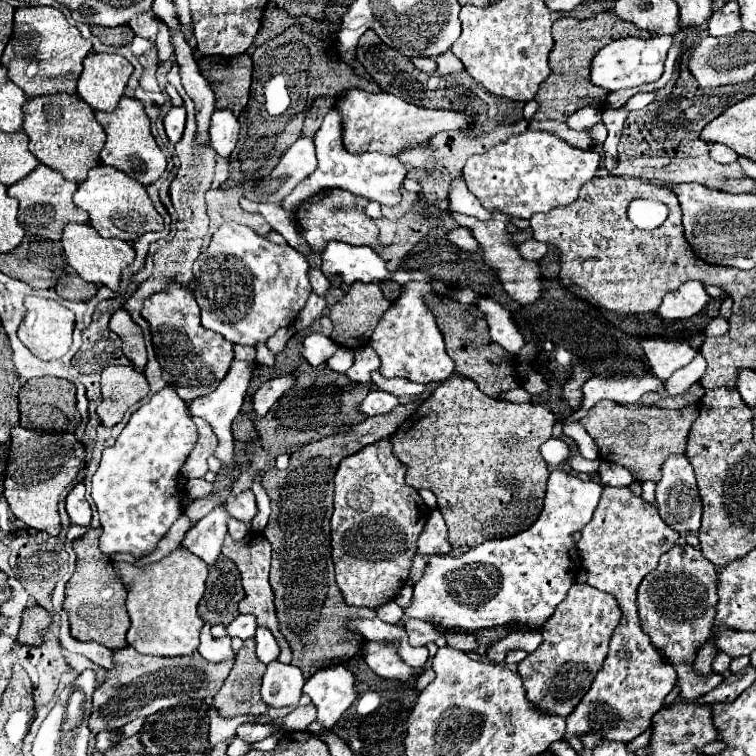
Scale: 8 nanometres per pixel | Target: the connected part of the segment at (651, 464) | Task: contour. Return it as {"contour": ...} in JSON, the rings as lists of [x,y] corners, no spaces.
{"contour":[[[614,401],[596,403],[580,423],[588,431],[588,435],[598,445],[598,455],[602,461],[612,461],[624,465],[634,481],[654,481],[658,483],[662,477],[662,465],[670,455],[684,455],[686,437],[690,425],[698,417],[698,405],[686,405],[684,409],[658,409],[658,407],[640,407],[628,409]]]}

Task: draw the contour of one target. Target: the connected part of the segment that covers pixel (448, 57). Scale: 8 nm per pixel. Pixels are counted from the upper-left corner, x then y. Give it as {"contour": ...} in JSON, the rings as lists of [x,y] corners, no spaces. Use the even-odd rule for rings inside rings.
{"contour":[[[448,51],[436,57],[436,73],[438,75],[448,75],[448,73],[456,73],[456,71],[464,71],[464,65]]]}

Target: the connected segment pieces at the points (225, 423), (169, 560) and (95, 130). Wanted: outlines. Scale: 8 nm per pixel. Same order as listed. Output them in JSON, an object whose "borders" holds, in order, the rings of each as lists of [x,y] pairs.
{"borders":[[[[232,361],[230,365],[230,371],[228,375],[220,381],[220,385],[210,393],[210,395],[202,395],[202,397],[196,397],[190,405],[188,405],[188,413],[192,417],[202,417],[214,431],[214,435],[218,437],[218,447],[214,451],[214,455],[220,455],[220,461],[222,461],[222,469],[220,473],[216,475],[216,481],[214,481],[214,487],[216,491],[228,487],[232,481],[230,481],[230,471],[232,471],[232,465],[234,465],[234,439],[232,439],[232,431],[230,431],[230,425],[234,421],[234,417],[240,413],[240,407],[242,407],[242,401],[244,401],[244,395],[246,395],[246,389],[250,385],[250,377],[252,377],[252,363],[248,361]]],[[[178,547],[168,557],[146,569],[138,569],[132,563],[114,563],[114,569],[126,585],[132,585],[126,599],[132,621],[126,635],[128,645],[140,653],[166,657],[194,653],[198,649],[198,635],[204,625],[196,613],[196,605],[204,593],[208,565],[196,555],[188,553],[184,547]]],[[[56,93],[44,97],[32,97],[24,103],[24,125],[30,143],[30,153],[44,165],[60,171],[68,181],[84,181],[88,169],[100,163],[100,151],[104,143],[104,129],[94,117],[94,111],[78,95]]]]}

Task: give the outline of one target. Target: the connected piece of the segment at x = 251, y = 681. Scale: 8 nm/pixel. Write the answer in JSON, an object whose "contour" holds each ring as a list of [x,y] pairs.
{"contour":[[[254,639],[244,641],[244,647],[236,653],[232,673],[214,697],[212,707],[216,707],[222,717],[262,715],[268,709],[260,697],[260,681],[266,665],[258,661],[254,649]]]}

